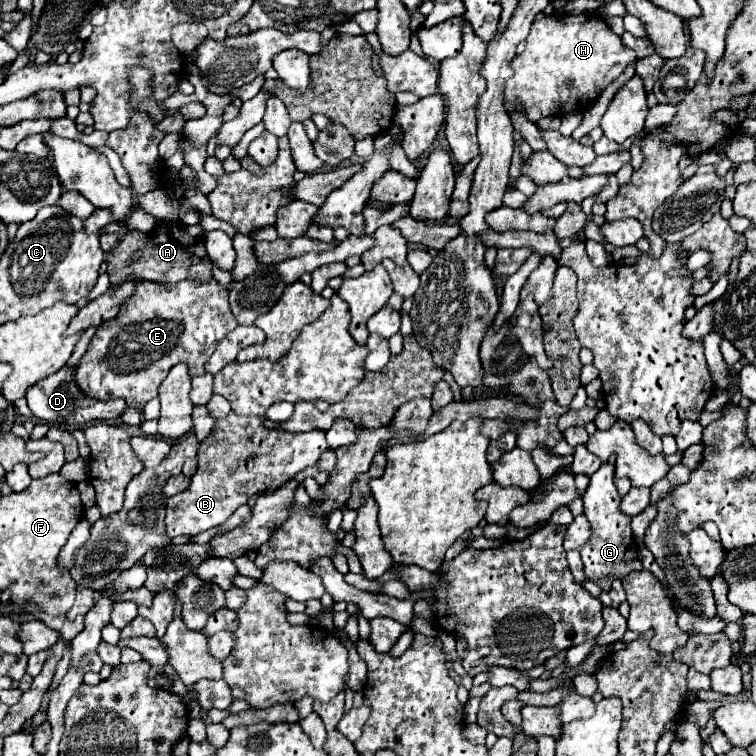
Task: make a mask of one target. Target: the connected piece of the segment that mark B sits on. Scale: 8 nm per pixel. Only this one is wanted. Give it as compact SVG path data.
M231 410L229 416L215 422L211 434L201 442L197 452L199 468L191 478L191 486L167 500L165 524L169 538L181 534L193 536L223 524L239 506L247 504L253 494L277 488L285 478L295 476L307 466L315 466L321 452L327 448L323 430L293 434L267 428L265 416L241 416Z

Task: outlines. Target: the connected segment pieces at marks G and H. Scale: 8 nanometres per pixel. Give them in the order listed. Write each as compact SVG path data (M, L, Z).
M609 456L607 462L601 464L601 468L591 476L591 482L583 494L585 504L585 516L591 522L591 540L583 546L581 558L585 564L585 574L589 580L593 580L601 590L609 590L611 582L615 578L623 580L629 572L641 570L641 562L637 560L637 548L633 544L633 532L631 532L631 516L621 512L621 496L617 494L617 488L613 484L615 472L615 458Z
M545 16L533 22L525 42L525 52L511 60L513 76L505 82L503 102L509 114L513 114L515 108L523 108L527 120L531 122L537 122L545 116L565 116L578 109L585 109L586 106L588 108L631 62L637 60L635 50L623 46L621 38L611 32L611 28L599 16Z

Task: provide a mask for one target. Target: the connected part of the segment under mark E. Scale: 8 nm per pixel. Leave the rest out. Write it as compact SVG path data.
M215 278L177 284L143 280L133 298L121 306L117 318L99 326L89 350L79 360L77 384L95 398L123 398L129 406L143 408L157 396L159 384L177 362L187 362L191 376L205 374L205 364L219 340L235 326L237 320L229 310L227 290Z

